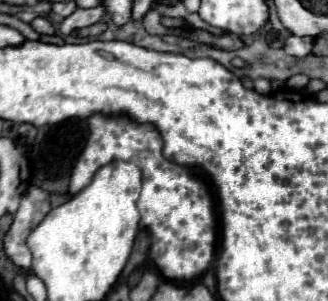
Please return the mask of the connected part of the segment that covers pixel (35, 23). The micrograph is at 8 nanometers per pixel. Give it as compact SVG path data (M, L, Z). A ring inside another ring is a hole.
M37 17L31 22L31 26L38 28L38 33L40 35L53 35L55 34L55 29L53 25L48 21L47 18Z

